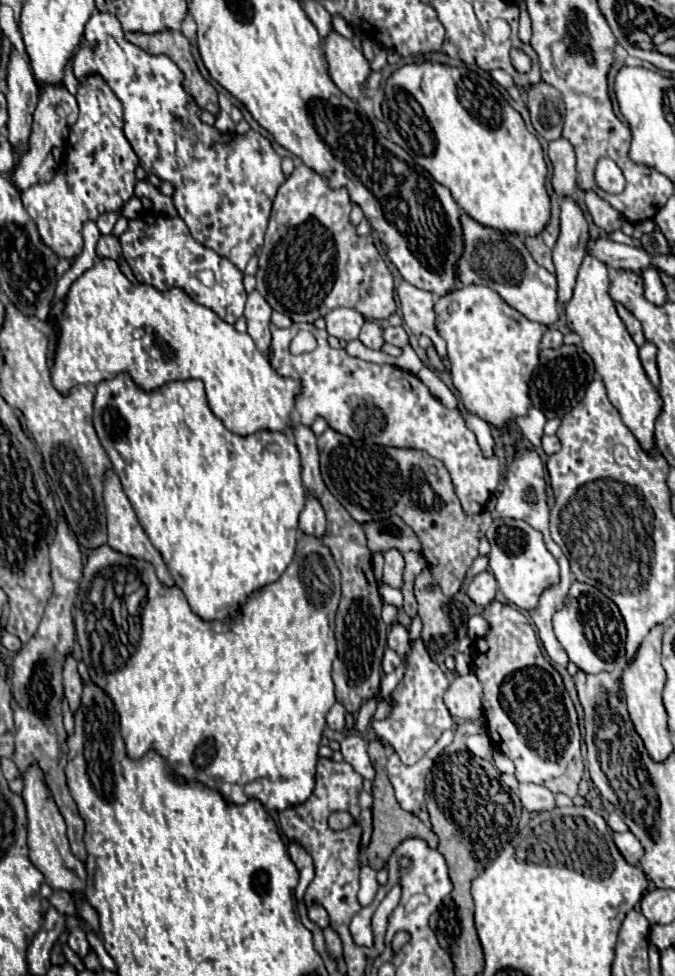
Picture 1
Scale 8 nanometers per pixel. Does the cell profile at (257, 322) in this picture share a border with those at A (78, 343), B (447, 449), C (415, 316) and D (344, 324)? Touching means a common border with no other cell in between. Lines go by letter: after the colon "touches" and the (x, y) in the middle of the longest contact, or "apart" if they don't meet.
A: touches (256, 345)
B: touches (270, 340)
C: apart
D: apart

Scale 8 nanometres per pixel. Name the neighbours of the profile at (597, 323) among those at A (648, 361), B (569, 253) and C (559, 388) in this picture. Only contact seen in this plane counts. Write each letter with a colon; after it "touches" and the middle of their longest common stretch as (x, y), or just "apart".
A: touches (645, 370)
B: touches (576, 279)
C: touches (590, 358)

